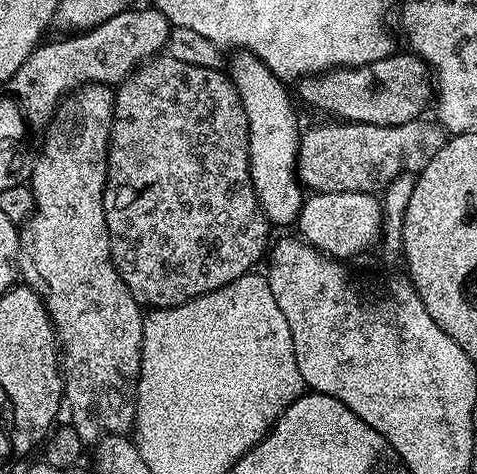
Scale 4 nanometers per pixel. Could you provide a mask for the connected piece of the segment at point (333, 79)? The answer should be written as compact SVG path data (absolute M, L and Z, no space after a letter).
M410 51L392 52L390 57L373 63L328 69L300 77L299 97L311 109L332 113L332 118L356 125L389 127L420 120L433 101L433 77L422 57Z

